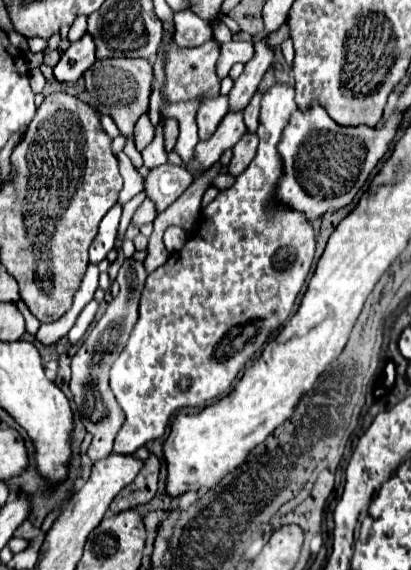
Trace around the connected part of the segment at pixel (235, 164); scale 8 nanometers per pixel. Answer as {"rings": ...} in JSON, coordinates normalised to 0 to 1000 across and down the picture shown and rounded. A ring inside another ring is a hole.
{"rings":[[[613,232],[613,235],[594,235],[584,242],[584,249],[564,260],[569,263],[569,274],[564,274],[564,284],[555,291],[555,302],[579,309],[594,302],[594,295],[618,281],[623,274],[623,260],[628,260],[628,235]]]}

